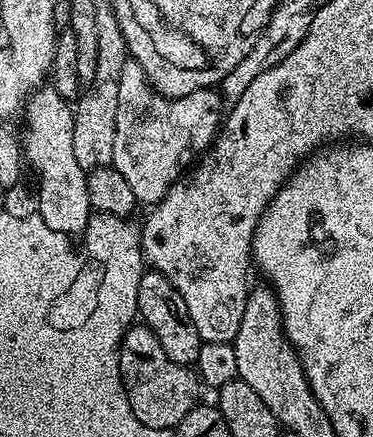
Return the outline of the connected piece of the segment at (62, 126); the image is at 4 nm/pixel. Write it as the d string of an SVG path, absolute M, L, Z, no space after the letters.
M45 84L39 90L28 95L22 107L24 118L24 134L22 130L22 149L25 163L36 173L36 182L40 185L40 207L38 213L46 226L54 228L54 232L62 232L69 236L80 236L86 227L88 219L93 213L90 196L86 192L86 170L74 158L74 120L73 107L50 84Z

